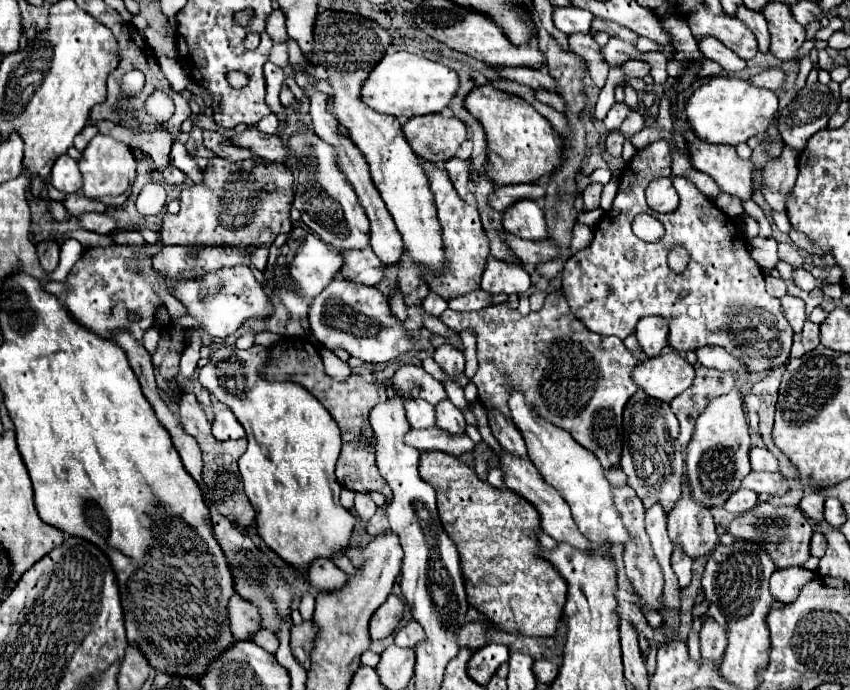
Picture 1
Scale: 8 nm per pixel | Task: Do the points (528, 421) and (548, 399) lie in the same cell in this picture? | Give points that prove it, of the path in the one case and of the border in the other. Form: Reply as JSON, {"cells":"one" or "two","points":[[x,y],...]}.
{"cells":"two","points":[[519,391],[522,392],[526,402],[529,404],[529,407],[533,408],[533,411],[538,412],[542,418],[560,428]]}

